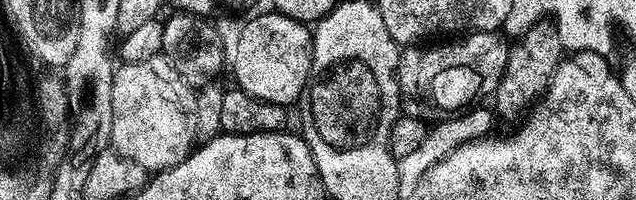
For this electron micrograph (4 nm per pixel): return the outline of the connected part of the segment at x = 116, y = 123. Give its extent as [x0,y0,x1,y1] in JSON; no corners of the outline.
[111,55,197,173]

